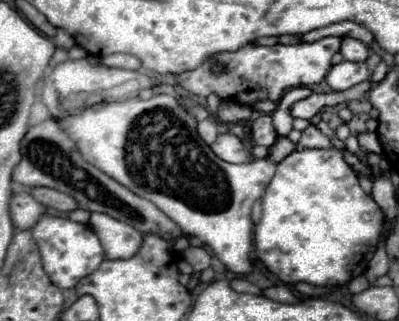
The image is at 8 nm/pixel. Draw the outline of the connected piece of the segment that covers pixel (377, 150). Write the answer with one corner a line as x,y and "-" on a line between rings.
364,132
364,134
358,134
358,142
360,142
360,148
364,152
374,152
375,154
383,154
383,148
378,136
376,134
370,134
370,132

